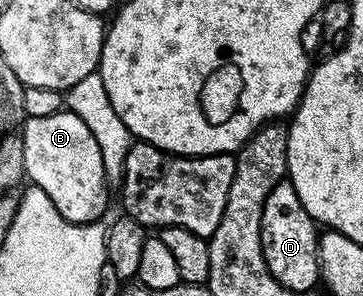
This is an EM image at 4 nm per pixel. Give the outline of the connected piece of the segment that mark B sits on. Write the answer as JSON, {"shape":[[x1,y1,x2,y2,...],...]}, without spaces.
{"shape":[[67,110,39,118,29,116,21,125,21,136,25,177,46,192,60,215,75,224,101,221,110,200,110,184,102,165,102,152,86,122]]}

